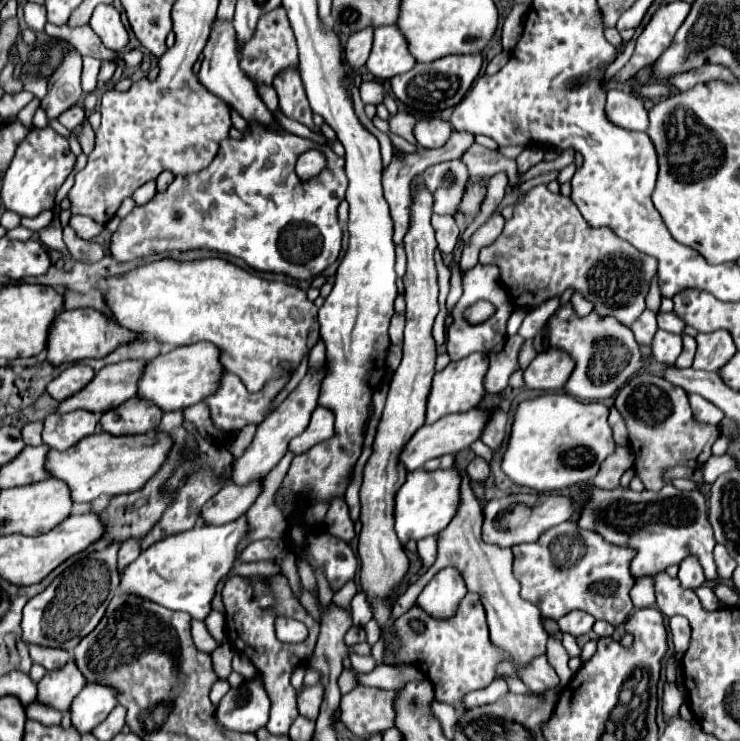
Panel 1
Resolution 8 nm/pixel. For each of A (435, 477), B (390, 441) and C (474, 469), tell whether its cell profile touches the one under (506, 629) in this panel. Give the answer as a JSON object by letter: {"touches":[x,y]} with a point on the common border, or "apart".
{"A":{"touches":[459,503]},"B":{"touches":[392,613]},"C":{"touches":[467,475]}}

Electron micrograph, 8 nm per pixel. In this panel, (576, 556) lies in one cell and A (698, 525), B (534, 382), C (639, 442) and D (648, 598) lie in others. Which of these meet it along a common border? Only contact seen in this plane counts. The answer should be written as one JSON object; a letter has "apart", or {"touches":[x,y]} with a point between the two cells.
{"A":{"touches":[612,543]},"B":"apart","C":"apart","D":{"touches":[630,596]}}

